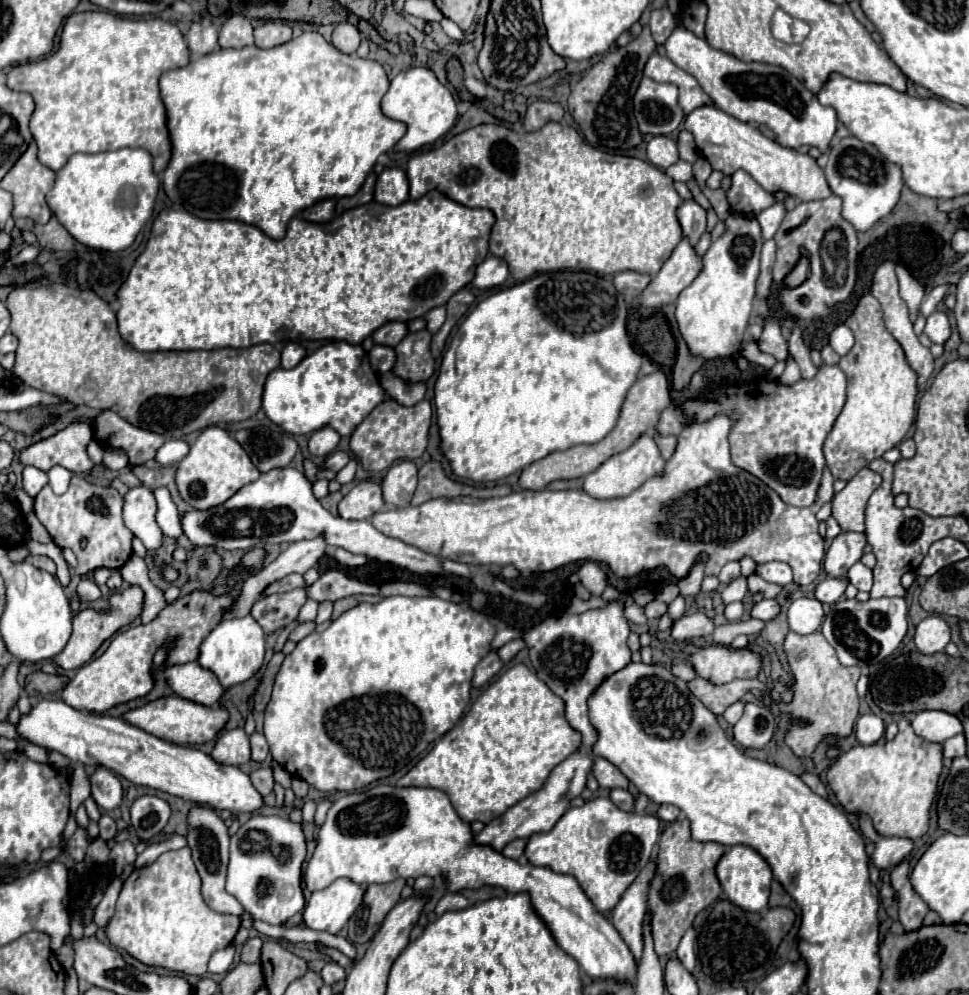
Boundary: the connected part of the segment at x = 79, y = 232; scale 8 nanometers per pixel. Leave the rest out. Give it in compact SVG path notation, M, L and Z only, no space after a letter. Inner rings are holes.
M118 149L108 153L76 153L68 159L68 163L56 173L56 181L52 189L46 195L46 203L52 211L52 215L60 221L60 225L82 245L92 249L104 249L104 251L122 251L132 245L142 225L150 219L154 201L158 195L158 177L152 171L152 157L146 149ZM126 189L134 191L132 205L122 203L122 193Z

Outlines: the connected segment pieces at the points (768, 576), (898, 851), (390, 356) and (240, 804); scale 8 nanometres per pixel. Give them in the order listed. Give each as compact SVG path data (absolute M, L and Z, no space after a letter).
M772 561L772 563L762 563L756 565L756 573L768 581L768 583L778 583L782 587L786 587L788 583L792 583L792 569L786 563L780 561Z
M866 815L860 817L860 829L876 845L876 849L872 853L872 865L878 867L878 869L892 869L904 857L908 857L908 853L912 851L912 841L910 839L904 839L904 837L882 837L882 835L878 835Z
M374 345L372 347L370 365L378 375L382 375L386 371L392 371L394 369L394 361L396 361L396 353L394 353L392 347L386 347L386 345Z
M40 699L28 713L20 715L16 731L22 739L48 751L58 751L76 763L108 767L136 785L154 787L200 805L208 803L214 809L230 809L232 813L254 813L264 805L260 793L250 783L250 777L238 767L216 763L210 755L198 749L158 739L124 719L78 711L60 699Z

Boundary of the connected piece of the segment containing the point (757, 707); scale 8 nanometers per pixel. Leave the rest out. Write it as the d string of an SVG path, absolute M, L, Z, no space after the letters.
M746 703L742 719L734 725L734 739L746 749L764 749L774 733L776 721L762 703Z

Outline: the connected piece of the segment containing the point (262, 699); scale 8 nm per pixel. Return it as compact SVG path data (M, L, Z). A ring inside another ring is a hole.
M274 653L270 663L266 665L266 673L264 673L262 681L260 681L260 687L254 693L254 709L256 711L264 711L266 709L266 705L270 701L272 685L274 685L274 679L276 679L276 673L278 673L282 661L284 661L284 653Z

